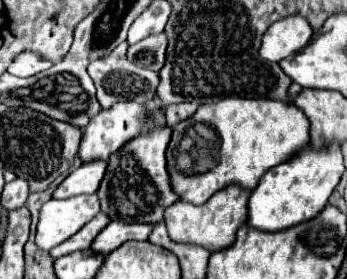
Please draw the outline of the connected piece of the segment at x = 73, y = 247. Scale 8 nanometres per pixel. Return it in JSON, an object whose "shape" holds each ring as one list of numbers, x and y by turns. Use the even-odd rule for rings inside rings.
{"shape":[[99,213,97,219,89,221,81,231,77,231,77,235,73,235,73,239,67,239,65,243,59,243,57,247,53,247,51,251,51,257,57,259,61,255,69,255,73,251,85,251,89,249,91,241,95,239,95,235,109,223,109,217,105,213]]}

